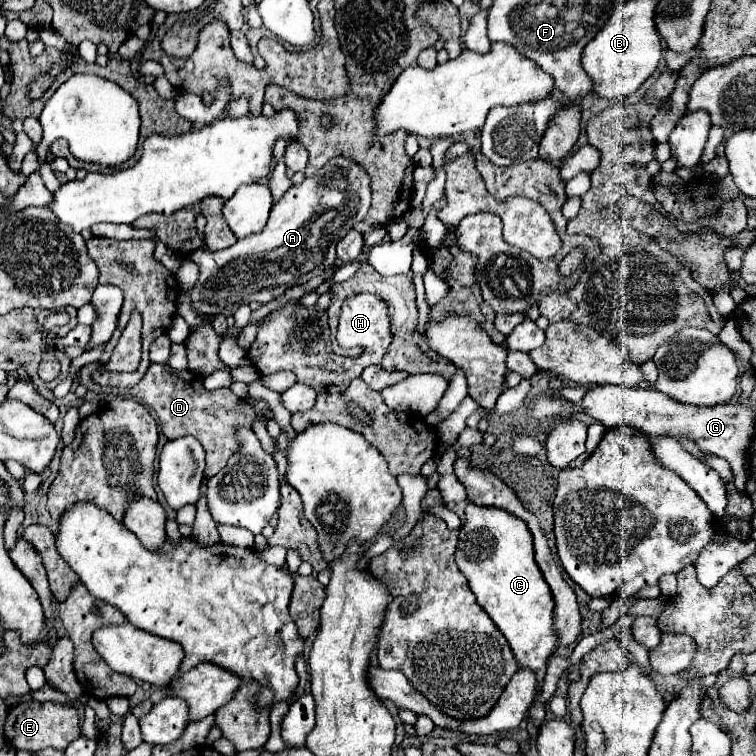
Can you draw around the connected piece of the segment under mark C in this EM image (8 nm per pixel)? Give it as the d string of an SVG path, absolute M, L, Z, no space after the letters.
M469 502L466 523L460 529L456 565L468 579L478 605L508 639L516 661L538 675L540 691L546 661L556 651L556 633L552 627L554 600L546 581L542 581L538 563L534 561L532 533L528 525L504 509L478 507Z

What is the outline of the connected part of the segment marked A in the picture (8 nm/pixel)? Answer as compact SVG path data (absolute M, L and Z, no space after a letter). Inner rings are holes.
M334 157L334 161L328 161L326 167L318 169L314 177L304 179L300 185L294 185L284 193L284 197L272 207L270 221L260 233L254 233L246 239L238 239L232 247L224 251L212 253L208 249L198 249L190 255L194 263L200 267L198 281L188 291L192 311L208 317L220 313L228 317L234 313L234 309L240 307L240 303L242 305L248 305L252 301L270 303L272 299L280 297L286 289L302 285L314 277L320 277L330 265L336 263L336 243L346 235L346 231L354 227L354 223L362 221L362 217L370 209L370 199L372 189L368 173L350 159Z

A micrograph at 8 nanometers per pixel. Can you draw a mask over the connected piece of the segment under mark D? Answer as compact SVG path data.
M150 363L142 381L134 389L128 389L128 391L134 391L132 397L138 397L142 403L146 403L148 407L152 407L156 411L162 433L170 441L178 439L182 435L192 435L202 443L202 447L206 449L204 475L212 477L238 451L236 431L242 427L252 429L252 423L254 423L258 411L244 399L238 399L230 389L206 391L202 381L204 381L204 377L198 373L192 373L192 371L174 373L172 369L168 369L168 365Z

